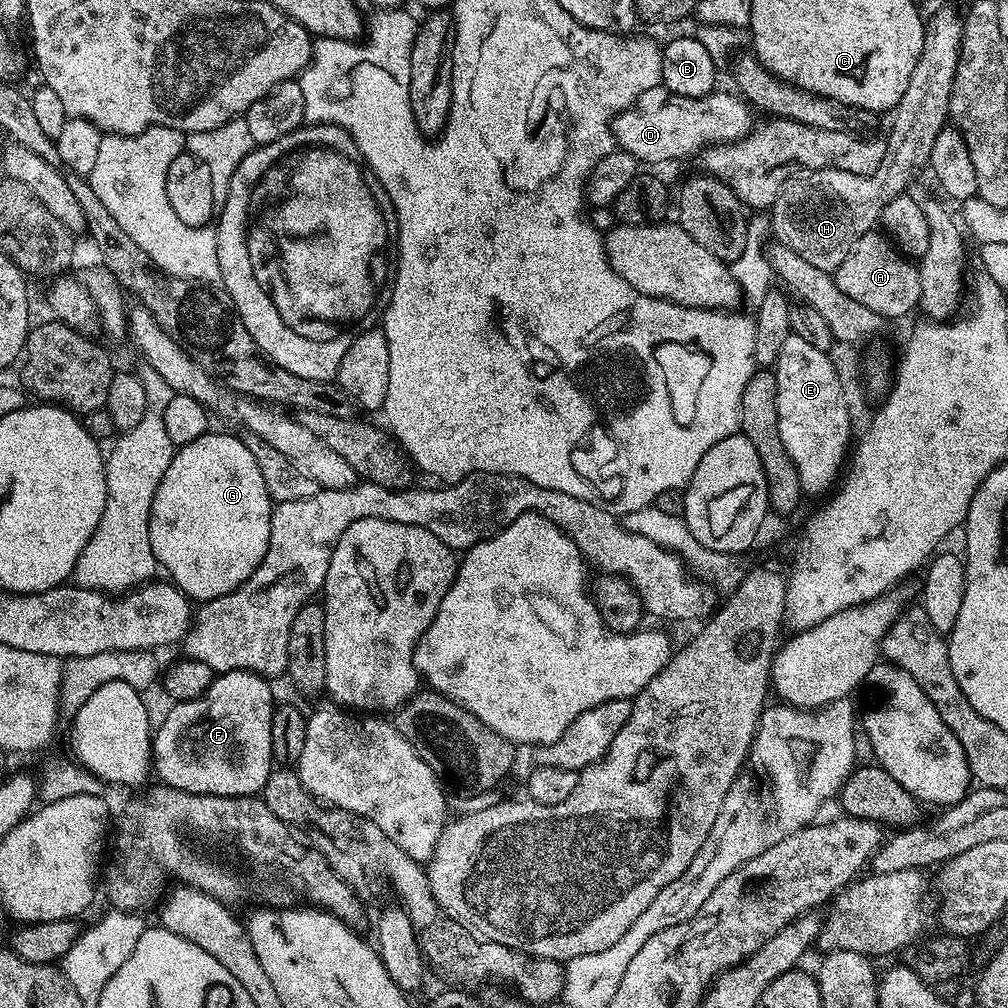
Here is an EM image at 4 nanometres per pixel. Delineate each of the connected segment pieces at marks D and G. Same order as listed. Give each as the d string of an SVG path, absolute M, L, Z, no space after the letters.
M663 86L646 90L646 94L639 96L634 104L611 121L615 147L621 152L629 152L641 165L664 164L667 160L680 160L683 156L695 157L714 144L731 144L733 140L741 140L754 127L754 112L739 95L729 92L716 90L704 97L680 97Z
M208 430L203 436L195 438L194 441L190 442L188 445L182 445L177 447L175 451L172 453L172 461L170 462L170 466L166 466L166 474L162 474L162 482L158 482L158 490L154 494L154 502L150 506L150 526L148 529L150 530L150 550L154 550L154 558L156 559L157 565L161 569L164 568L168 571L167 579L171 581L171 583L175 584L177 588L180 589L181 592L184 593L185 596L188 597L189 600L193 602L207 602L210 600L217 600L218 598L222 598L226 594L230 594L231 592L235 592L238 586L242 586L245 582L250 578L250 574L254 574L254 570L258 570L258 566L262 562L262 558L266 554L266 550L270 546L270 522L272 521L272 510L274 507L274 501L271 496L269 496L268 491L266 490L266 482L262 482L262 470L258 470L258 462L254 458L252 454L250 454L250 450L248 449L247 443L243 439L239 440L236 436L231 436L228 432L214 432L214 430Z

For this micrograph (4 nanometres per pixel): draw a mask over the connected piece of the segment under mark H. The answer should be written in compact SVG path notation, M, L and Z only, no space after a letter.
M940 8L933 14L932 20L927 21L922 54L914 66L914 74L910 74L910 82L906 86L906 94L892 109L892 129L886 135L884 146L884 157L880 165L868 176L855 176L846 170L834 170L823 168L822 170L801 171L784 180L779 187L778 194L768 210L769 229L773 239L793 252L799 257L810 262L822 271L835 273L836 268L846 258L852 244L858 241L867 232L873 231L880 223L880 215L884 207L894 198L905 195L912 184L912 179L920 171L927 169L930 164L930 154L933 149L934 140L938 138L941 131L946 128L948 115L948 98L952 89L954 74L956 73L956 62L960 57L960 25L961 17L956 16L952 8Z

